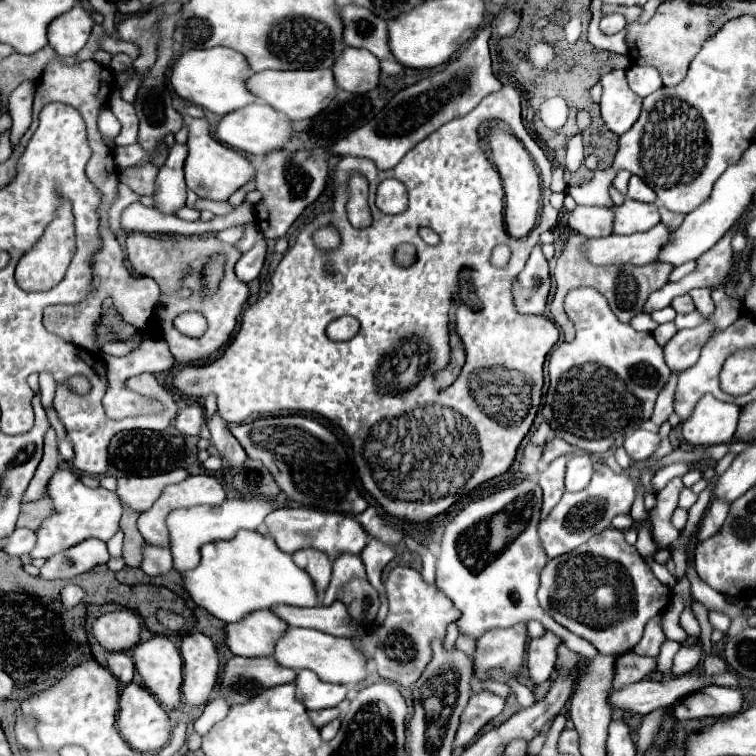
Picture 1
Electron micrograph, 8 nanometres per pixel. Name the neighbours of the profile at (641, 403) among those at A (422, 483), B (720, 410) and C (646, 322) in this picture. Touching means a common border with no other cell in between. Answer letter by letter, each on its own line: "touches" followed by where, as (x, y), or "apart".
A: touches (554, 346)
B: apart
C: touches (639, 330)

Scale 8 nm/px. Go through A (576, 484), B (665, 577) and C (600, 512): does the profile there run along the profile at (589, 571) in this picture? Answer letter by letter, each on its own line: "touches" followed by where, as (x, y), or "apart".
A: apart
B: touches (657, 578)
C: touches (580, 544)

